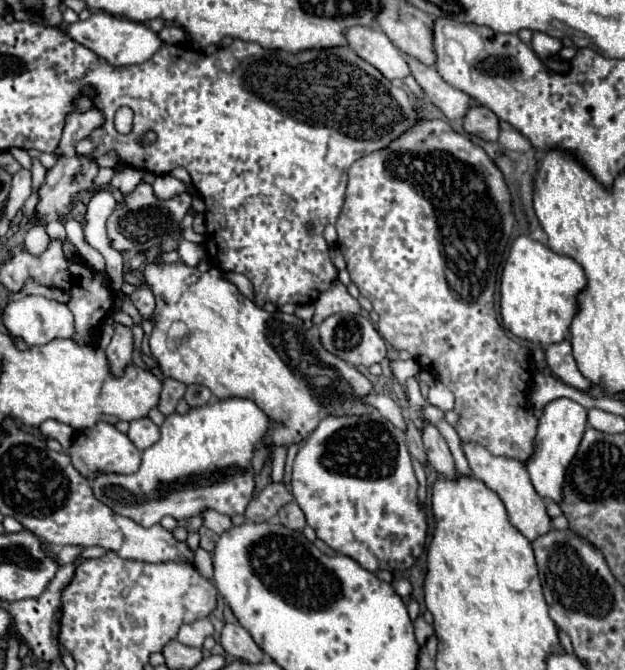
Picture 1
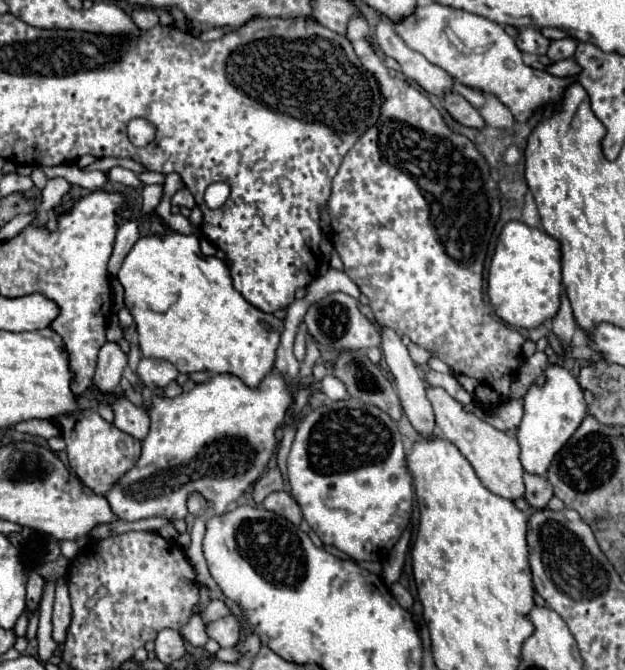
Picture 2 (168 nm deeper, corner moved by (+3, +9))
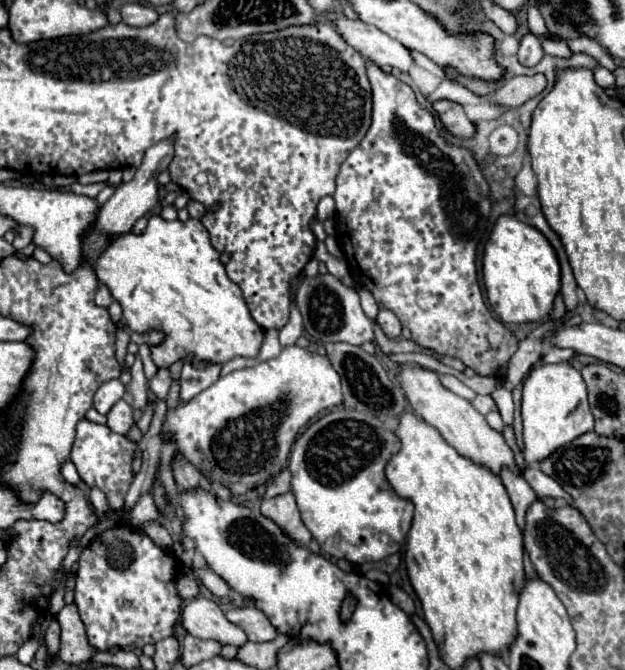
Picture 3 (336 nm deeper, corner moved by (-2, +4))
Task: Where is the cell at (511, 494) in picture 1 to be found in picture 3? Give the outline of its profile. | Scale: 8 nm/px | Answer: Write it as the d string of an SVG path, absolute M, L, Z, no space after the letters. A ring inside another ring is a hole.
M404 366L400 372L400 384L408 396L408 402L412 406L412 410L416 414L420 414L424 418L424 422L428 422L430 426L434 426L444 440L464 458L488 468L494 474L500 474L502 468L510 468L512 472L520 474L520 468L516 466L516 458L512 448L508 446L508 442L504 440L504 436L496 430L492 430L486 424L486 418L474 410L474 406L470 402L464 402L464 398L452 394L450 390L446 390L440 380L438 374L432 370L424 370L424 368L412 368L412 366Z

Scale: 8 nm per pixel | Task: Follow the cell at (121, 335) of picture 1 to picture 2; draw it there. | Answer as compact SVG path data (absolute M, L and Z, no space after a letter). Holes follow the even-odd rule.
M105 343L99 351L97 371L93 377L93 389L103 395L113 395L119 387L123 369L127 367L127 355L117 343Z

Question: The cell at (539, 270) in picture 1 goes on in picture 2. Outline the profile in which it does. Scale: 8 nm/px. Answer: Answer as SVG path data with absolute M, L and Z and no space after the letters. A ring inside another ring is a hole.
M507 221L497 239L487 281L487 295L495 313L513 327L537 327L555 317L561 291L559 243L537 227L529 227L521 221Z

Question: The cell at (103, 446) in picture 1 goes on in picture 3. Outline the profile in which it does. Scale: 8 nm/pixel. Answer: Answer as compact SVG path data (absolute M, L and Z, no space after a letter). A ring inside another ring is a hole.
M86 418L78 422L78 432L76 432L76 440L74 440L70 458L76 466L82 482L86 482L90 488L98 488L106 494L110 510L118 512L124 506L124 498L126 498L128 488L134 480L132 460L134 460L136 446L138 446L138 442L126 438L124 434L112 432L104 424L96 424L96 422L90 422Z

